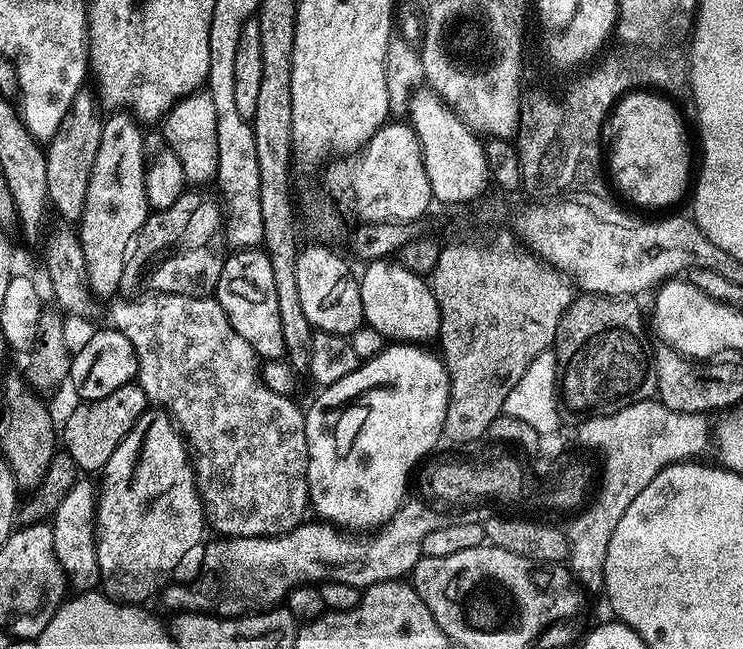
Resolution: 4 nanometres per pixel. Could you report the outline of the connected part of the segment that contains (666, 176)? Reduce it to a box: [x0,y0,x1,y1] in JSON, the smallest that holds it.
[608,90,690,208]

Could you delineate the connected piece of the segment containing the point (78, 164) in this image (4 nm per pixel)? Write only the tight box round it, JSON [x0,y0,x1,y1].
[45,90,103,222]

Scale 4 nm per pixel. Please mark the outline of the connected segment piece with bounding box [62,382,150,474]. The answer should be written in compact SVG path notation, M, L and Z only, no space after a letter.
M139 382L126 386L118 386L114 394L106 394L106 398L85 400L77 403L77 408L62 420L62 448L70 458L74 458L77 469L84 474L99 473L110 462L110 454L118 450L122 438L130 434L134 422L149 407L150 401Z

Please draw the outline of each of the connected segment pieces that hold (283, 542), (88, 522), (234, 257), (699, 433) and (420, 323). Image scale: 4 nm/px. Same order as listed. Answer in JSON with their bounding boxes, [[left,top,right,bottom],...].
[[162,508,432,617],[51,478,99,593],[214,248,285,361],[566,399,710,585],[358,259,440,345]]

